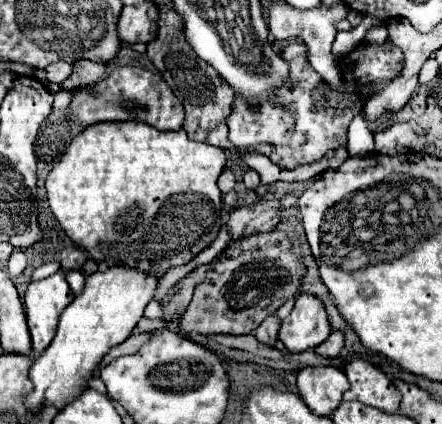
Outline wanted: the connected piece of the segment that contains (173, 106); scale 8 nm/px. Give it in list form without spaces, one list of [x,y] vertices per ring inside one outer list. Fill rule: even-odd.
[[[118,68],[108,78],[96,84],[96,96],[88,90],[80,90],[70,104],[74,118],[82,122],[82,126],[90,126],[96,122],[146,122],[158,130],[180,130],[184,120],[184,108],[180,100],[172,94],[172,90],[164,84],[164,80],[152,74],[146,68]]]

